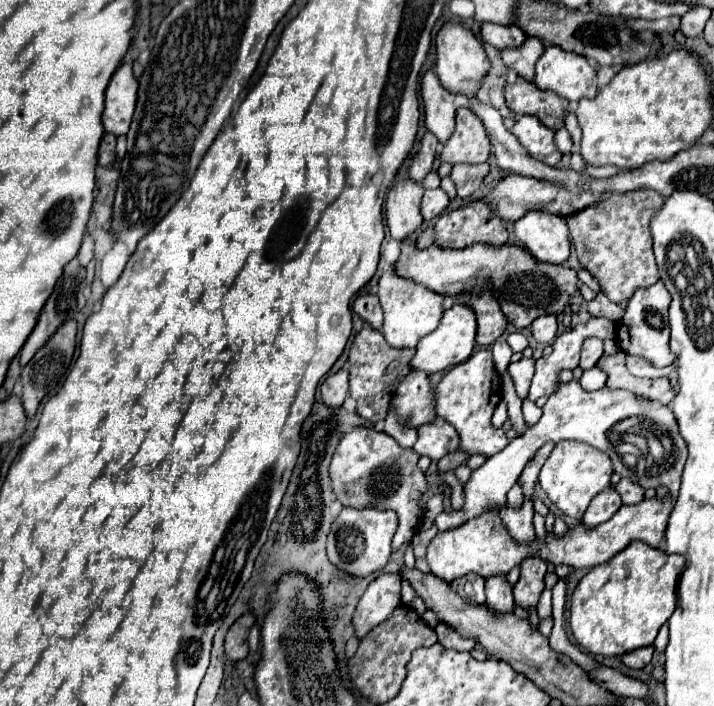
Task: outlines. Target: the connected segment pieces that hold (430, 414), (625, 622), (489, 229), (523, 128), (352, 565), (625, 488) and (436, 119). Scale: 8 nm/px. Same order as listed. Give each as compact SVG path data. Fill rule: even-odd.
M412 370L400 382L392 398L392 406L396 408L400 420L406 426L418 428L420 424L426 424L428 420L436 418L432 400L434 400L434 390L428 384L428 374L420 370Z
M634 542L616 554L610 562L590 568L572 594L570 604L570 628L572 636L586 652L594 656L620 656L644 646L650 646L660 630L660 626L672 616L676 604L676 584L684 568L684 558L678 554L666 556L644 542Z
M478 200L464 208L444 212L436 222L436 240L450 248L464 248L474 242L500 246L508 242L508 232L492 208L484 200Z
M522 116L520 120L516 120L516 124L510 128L510 132L536 160L540 160L548 166L556 166L560 162L562 154L554 146L554 132L548 126L544 126L538 118Z
M344 508L340 516L334 520L328 534L328 558L340 570L358 578L378 572L390 560L390 546L396 528L398 528L396 512L378 512L374 508L364 510Z
M622 478L614 486L614 490L622 496L622 502L624 504L636 504L636 502L642 502L644 500L644 488L640 484L628 480L628 478Z
M426 70L426 74L422 76L420 92L424 102L426 128L440 142L446 142L454 132L454 94L440 84L438 76L432 70Z

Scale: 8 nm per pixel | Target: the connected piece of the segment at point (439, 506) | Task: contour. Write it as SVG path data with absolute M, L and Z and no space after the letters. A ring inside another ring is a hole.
M434 494L426 504L426 518L434 520L444 510L444 494Z

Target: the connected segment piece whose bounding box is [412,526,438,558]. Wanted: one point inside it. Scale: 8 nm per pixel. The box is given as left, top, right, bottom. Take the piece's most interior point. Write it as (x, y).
(420, 542)

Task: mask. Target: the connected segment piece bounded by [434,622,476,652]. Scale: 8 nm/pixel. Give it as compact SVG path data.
M442 622L434 628L434 632L438 634L438 642L440 642L444 648L454 648L454 650L466 650L466 652L470 652L470 650L476 646L476 640L458 636L458 632L454 632L452 628L448 628L448 626L442 624Z

